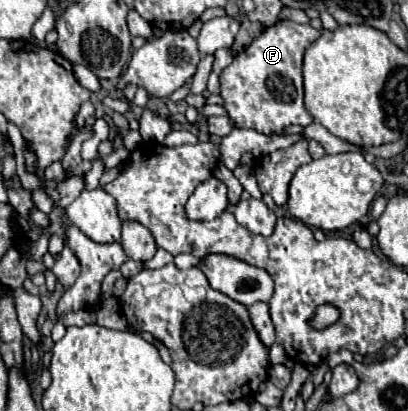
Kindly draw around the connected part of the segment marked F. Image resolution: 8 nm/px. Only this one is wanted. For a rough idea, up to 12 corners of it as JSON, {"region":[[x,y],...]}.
{"region":[[277,21],[219,75],[233,127],[311,125],[303,53],[321,35]]}

